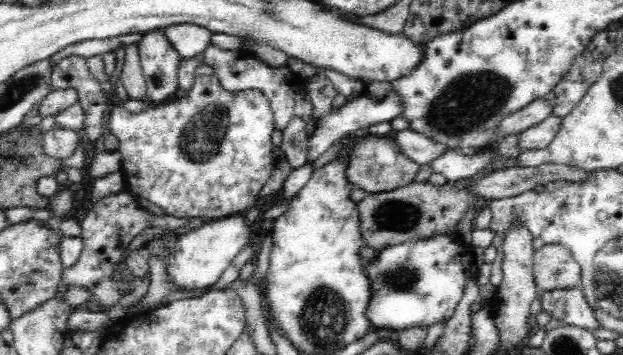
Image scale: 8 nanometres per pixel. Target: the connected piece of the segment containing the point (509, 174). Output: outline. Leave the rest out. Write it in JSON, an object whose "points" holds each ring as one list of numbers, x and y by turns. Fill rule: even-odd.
{"points":[[542,164,536,167,509,167,492,172,488,177,475,181,470,188,483,203,501,198,511,198,533,191,539,184,545,186,558,180,582,183,590,173,563,164]]}

